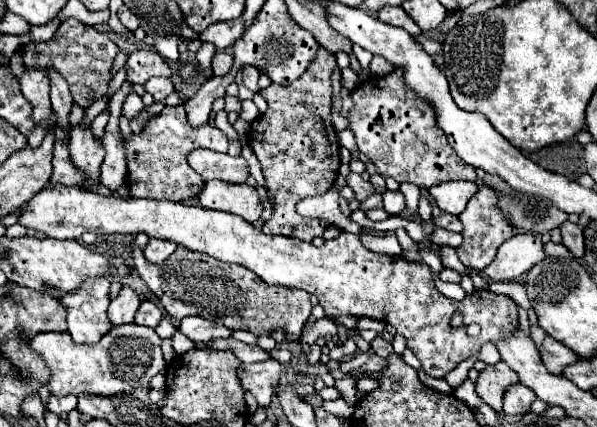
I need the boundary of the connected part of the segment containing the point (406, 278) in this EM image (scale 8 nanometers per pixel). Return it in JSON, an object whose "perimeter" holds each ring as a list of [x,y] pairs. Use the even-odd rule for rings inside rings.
{"perimeter":[[[51,184],[43,186],[29,202],[25,202],[19,208],[19,212],[21,212],[19,214],[21,226],[41,230],[47,236],[57,238],[57,240],[69,240],[69,238],[79,240],[81,234],[85,234],[85,232],[93,232],[93,234],[113,234],[113,232],[139,234],[139,232],[145,232],[147,236],[153,236],[153,238],[173,240],[179,246],[185,246],[185,248],[197,250],[197,252],[205,252],[217,260],[241,264],[241,266],[249,268],[251,272],[255,272],[267,284],[301,288],[301,290],[317,296],[317,300],[323,306],[327,316],[355,316],[355,318],[367,316],[367,318],[391,324],[399,334],[405,336],[407,348],[413,350],[413,354],[421,360],[423,370],[433,378],[445,378],[459,362],[477,356],[485,342],[497,344],[499,338],[511,336],[519,324],[519,316],[517,316],[519,306],[509,296],[495,294],[491,290],[473,290],[461,302],[451,300],[435,288],[433,272],[427,264],[409,262],[403,256],[387,256],[387,254],[371,252],[361,244],[357,234],[341,232],[337,238],[327,240],[321,248],[317,248],[309,242],[303,242],[297,238],[269,236],[269,234],[261,232],[259,228],[251,226],[247,220],[243,220],[235,214],[229,214],[229,212],[207,210],[203,206],[189,206],[189,204],[167,202],[167,200],[135,200],[135,198],[119,198],[119,196],[117,198],[115,196],[103,198],[93,192],[79,190],[77,186],[51,186]],[[457,310],[463,312],[463,326],[461,328],[449,326],[451,314]],[[469,324],[477,324],[481,328],[477,336],[467,334]]]}

